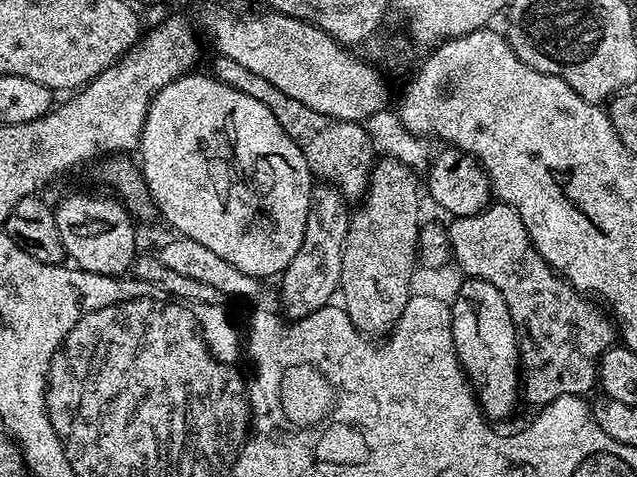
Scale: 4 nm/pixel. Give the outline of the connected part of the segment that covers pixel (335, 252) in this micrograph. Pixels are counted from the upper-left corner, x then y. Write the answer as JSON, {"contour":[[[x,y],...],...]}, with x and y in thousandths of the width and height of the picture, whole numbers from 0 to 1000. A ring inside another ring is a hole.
{"contour":[[[516,382],[501,384],[488,400],[484,465],[477,474],[477,507],[471,507],[465,541],[458,541],[458,549],[452,549],[452,558],[440,574],[444,646],[441,652],[451,673],[477,667],[526,627],[537,593],[537,526],[553,451],[551,438],[543,434],[543,413]]]}

